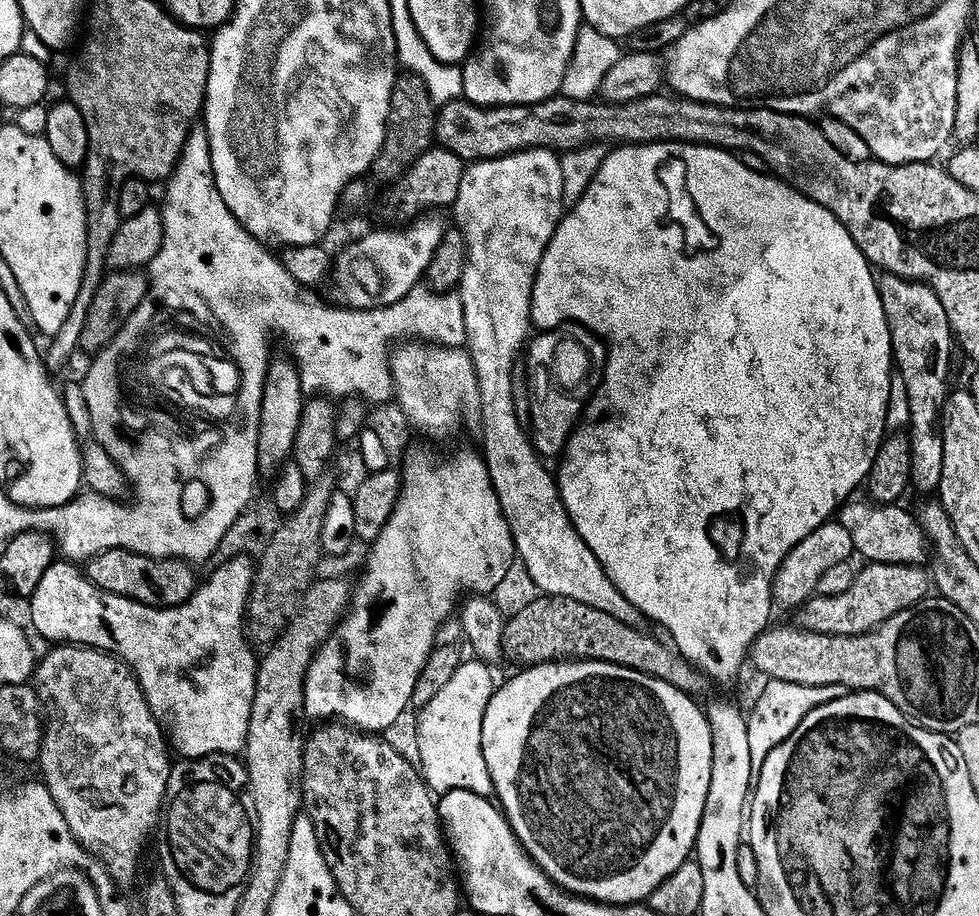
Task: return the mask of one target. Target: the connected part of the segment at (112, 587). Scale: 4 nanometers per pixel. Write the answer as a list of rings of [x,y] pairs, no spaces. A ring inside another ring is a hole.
[[[119,548],[118,550],[106,550],[102,554],[93,556],[87,561],[86,575],[102,590],[137,600],[139,604],[149,604],[152,608],[176,608],[179,604],[186,603],[197,590],[198,579],[196,580],[196,572],[192,568],[195,567],[183,558],[147,556]]]

